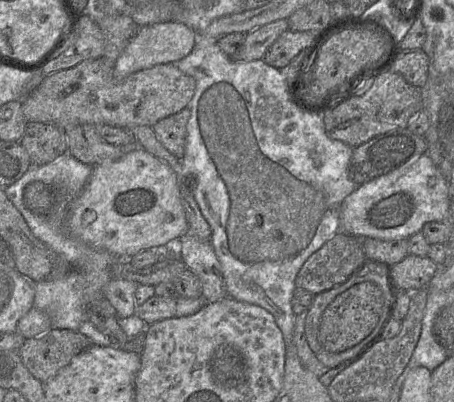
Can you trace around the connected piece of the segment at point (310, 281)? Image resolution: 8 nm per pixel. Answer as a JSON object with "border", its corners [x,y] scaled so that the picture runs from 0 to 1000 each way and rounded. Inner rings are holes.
{"border":[[[744,577],[674,647],[650,692],[650,714],[696,734],[780,689],[808,649],[795,595]]]}

